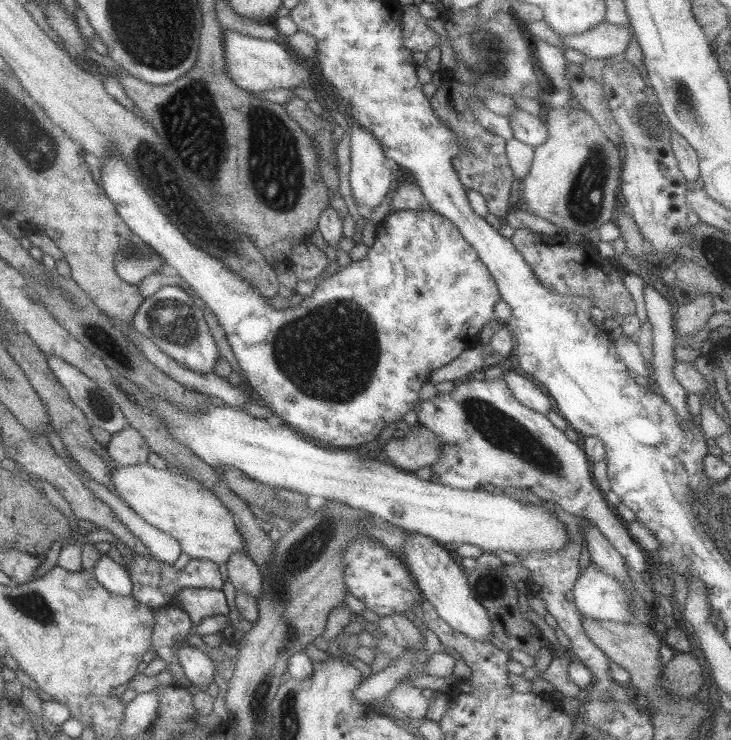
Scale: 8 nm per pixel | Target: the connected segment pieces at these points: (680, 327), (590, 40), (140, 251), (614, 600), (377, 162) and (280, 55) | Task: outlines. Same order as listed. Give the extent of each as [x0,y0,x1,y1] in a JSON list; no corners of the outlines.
[[674,295,714,340],[561,20,631,59],[115,233,163,285],[570,560,633,623],[349,123,398,217],[222,29,309,93]]

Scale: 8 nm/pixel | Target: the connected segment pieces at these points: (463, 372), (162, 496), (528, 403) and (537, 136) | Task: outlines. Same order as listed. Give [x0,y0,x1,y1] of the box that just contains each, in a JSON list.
[[428,344,482,384],[111,463,245,565],[500,370,553,415],[505,107,547,147]]

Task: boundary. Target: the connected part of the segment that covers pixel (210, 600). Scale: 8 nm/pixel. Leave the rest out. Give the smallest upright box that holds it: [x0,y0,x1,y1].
[174,588,228,625]

